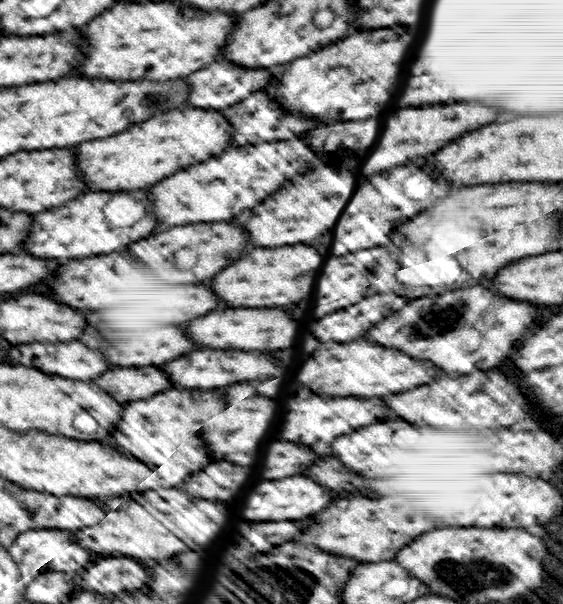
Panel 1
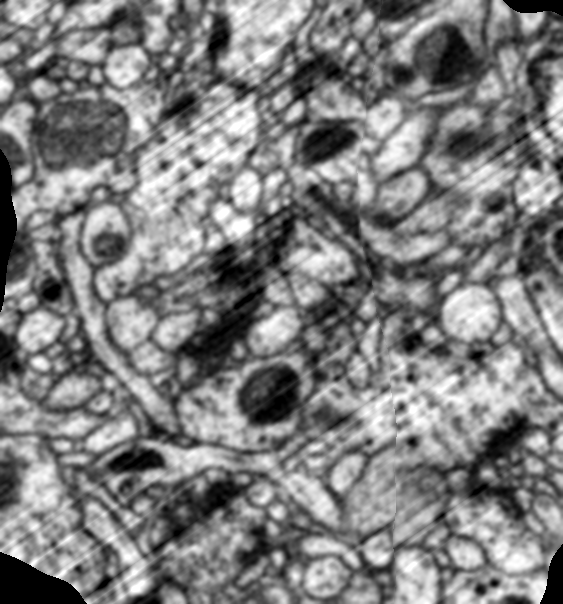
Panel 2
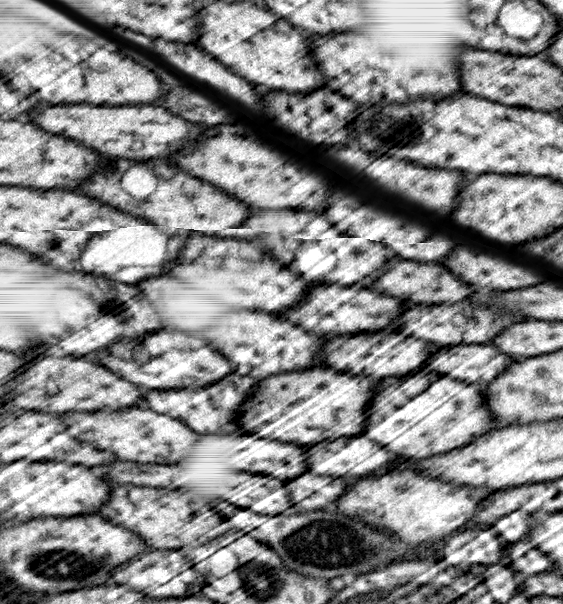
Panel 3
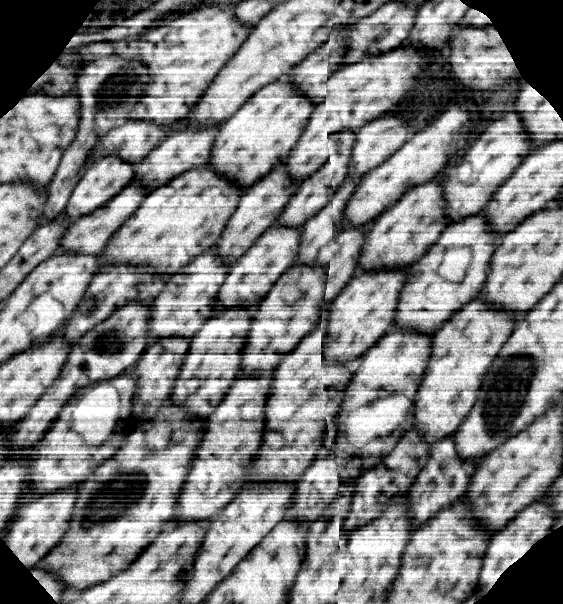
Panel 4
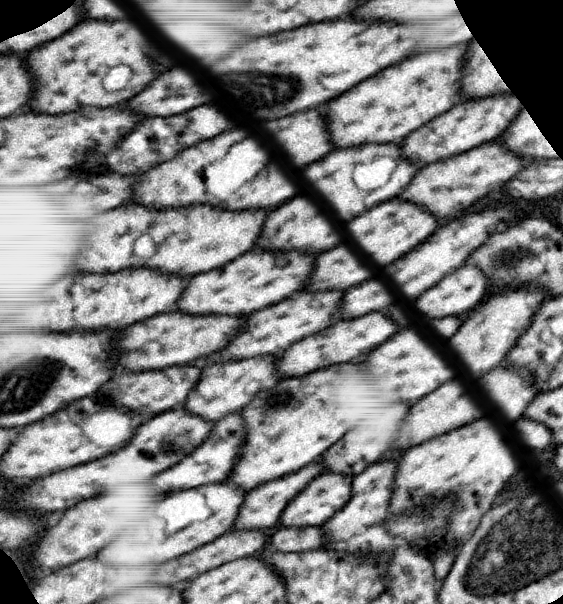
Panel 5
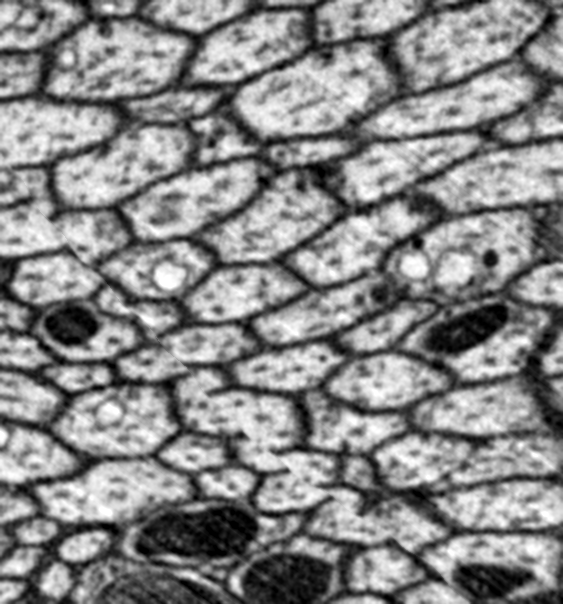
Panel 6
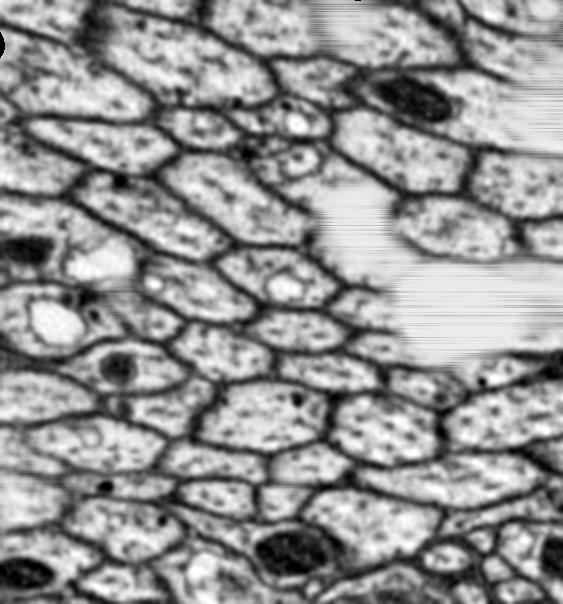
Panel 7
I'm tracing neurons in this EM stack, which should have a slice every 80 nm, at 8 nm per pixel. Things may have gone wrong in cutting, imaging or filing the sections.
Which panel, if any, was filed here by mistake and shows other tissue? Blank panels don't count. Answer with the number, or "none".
2

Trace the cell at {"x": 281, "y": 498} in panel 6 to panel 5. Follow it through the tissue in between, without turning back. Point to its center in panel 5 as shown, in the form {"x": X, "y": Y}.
{"x": 325, "y": 496}

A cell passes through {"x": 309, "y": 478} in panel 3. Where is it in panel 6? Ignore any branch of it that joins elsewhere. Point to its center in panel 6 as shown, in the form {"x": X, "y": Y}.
{"x": 229, "y": 484}

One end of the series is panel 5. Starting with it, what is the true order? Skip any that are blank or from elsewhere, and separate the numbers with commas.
5, 4, 7, 3, 1, 6

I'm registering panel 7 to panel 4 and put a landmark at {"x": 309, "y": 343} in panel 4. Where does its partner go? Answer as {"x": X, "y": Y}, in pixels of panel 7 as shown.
{"x": 265, "y": 238}

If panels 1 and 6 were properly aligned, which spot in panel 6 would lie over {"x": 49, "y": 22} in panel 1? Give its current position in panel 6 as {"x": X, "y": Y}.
{"x": 36, "y": 38}

